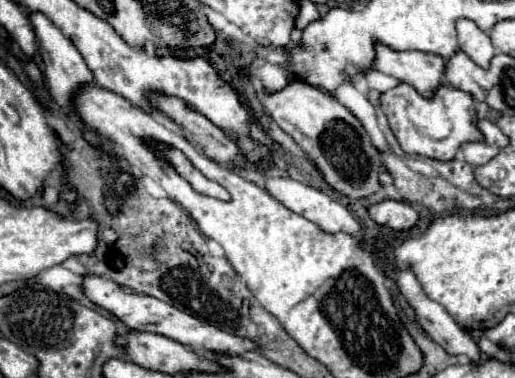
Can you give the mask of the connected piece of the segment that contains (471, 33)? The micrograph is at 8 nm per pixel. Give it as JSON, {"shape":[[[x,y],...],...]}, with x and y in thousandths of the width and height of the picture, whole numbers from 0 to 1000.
{"shape":[[[895,48],[887,53],[887,95],[891,95],[891,127],[934,180],[950,175],[950,159],[961,148],[961,122],[953,116],[953,101],[946,85],[930,79],[922,58]]]}

